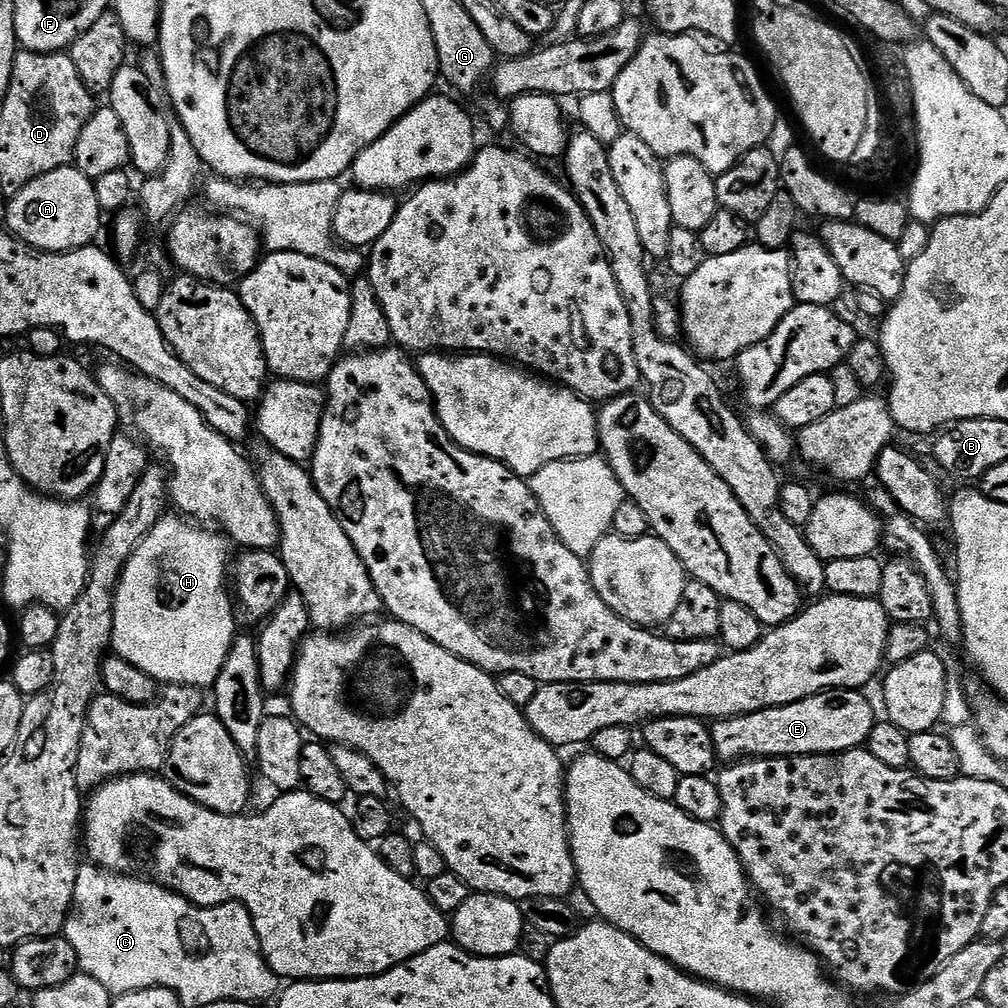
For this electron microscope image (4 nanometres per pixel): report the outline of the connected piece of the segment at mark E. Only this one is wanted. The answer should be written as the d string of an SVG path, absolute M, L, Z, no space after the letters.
M829 688L827 692L807 696L798 702L715 721L710 731L716 747L717 761L739 762L769 756L831 756L833 752L849 752L851 748L867 745L870 730L878 722L878 712L876 716L871 702L864 694L855 688Z

